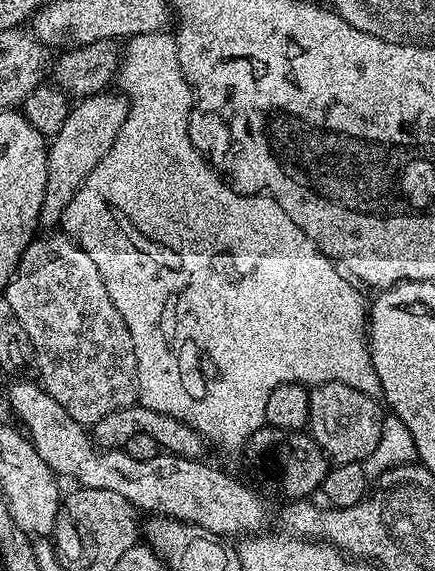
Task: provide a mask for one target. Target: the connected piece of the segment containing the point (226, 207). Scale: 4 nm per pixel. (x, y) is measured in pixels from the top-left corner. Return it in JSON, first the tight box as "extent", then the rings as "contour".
{"extent":[60,31,381,449],"contour":[[[168,31],[151,32],[128,37],[124,45],[119,69],[120,91],[129,101],[129,113],[107,154],[91,170],[91,174],[81,184],[81,189],[71,198],[67,210],[61,216],[60,227],[66,236],[76,240],[77,245],[87,250],[91,262],[99,274],[103,274],[103,286],[119,310],[119,318],[127,322],[131,330],[131,342],[135,346],[137,359],[137,400],[145,408],[167,414],[181,420],[187,426],[201,433],[206,441],[218,444],[221,448],[244,449],[253,435],[263,426],[263,413],[267,410],[267,398],[271,390],[280,384],[304,384],[316,386],[329,380],[343,382],[363,394],[377,398],[381,396],[379,374],[371,364],[369,337],[367,335],[367,300],[361,297],[362,289],[334,261],[321,253],[317,243],[291,218],[279,202],[264,194],[236,192],[218,173],[212,164],[202,156],[189,137],[189,115],[193,113],[193,90],[185,80],[179,66],[176,39]]]}

